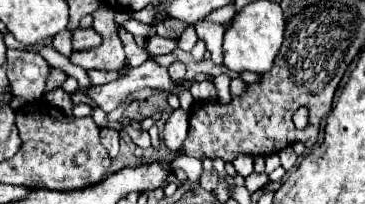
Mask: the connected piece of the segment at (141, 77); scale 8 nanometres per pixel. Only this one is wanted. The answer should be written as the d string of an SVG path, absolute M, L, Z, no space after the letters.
M147 60L145 64L127 70L113 82L103 84L103 86L89 86L85 90L77 90L75 94L85 94L89 96L101 110L113 112L119 104L123 104L133 92L143 90L143 88L161 88L169 90L179 97L180 107L189 111L194 104L194 98L189 90L183 90L180 85L175 85L169 78L167 68L155 64L153 60Z

